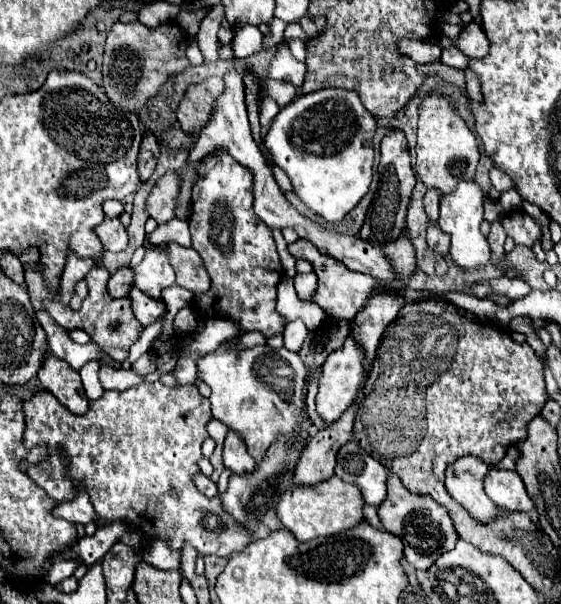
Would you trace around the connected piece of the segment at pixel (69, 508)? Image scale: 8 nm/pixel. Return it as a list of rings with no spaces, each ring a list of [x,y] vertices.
[[[81,491],[81,495],[75,497],[73,501],[69,501],[69,503],[59,503],[57,507],[53,507],[51,515],[53,515],[53,517],[61,517],[61,519],[65,519],[65,521],[69,521],[69,523],[83,523],[83,525],[89,523],[91,519],[95,519],[93,507],[91,507],[91,503],[89,503],[89,497],[87,497],[87,493],[83,493],[83,491]]]

